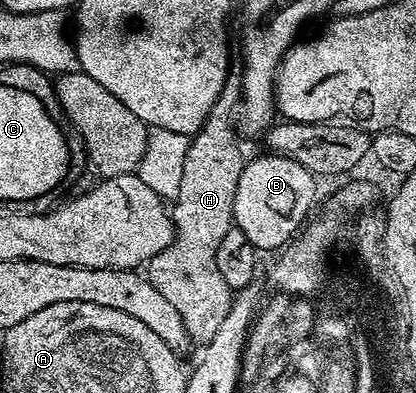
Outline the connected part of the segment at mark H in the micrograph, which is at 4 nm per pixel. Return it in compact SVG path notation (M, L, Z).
M227 72L224 87L212 105L208 119L190 137L188 155L184 155L184 176L180 179L180 195L172 202L174 238L160 255L148 262L148 278L180 313L191 342L205 343L216 335L224 315L228 315L232 291L216 267L216 251L224 235L234 225L236 183L242 174L244 156L238 146L236 128L238 108L242 102L242 75Z

